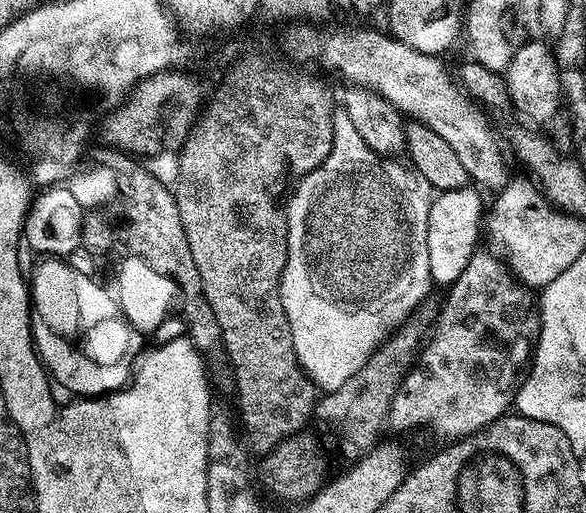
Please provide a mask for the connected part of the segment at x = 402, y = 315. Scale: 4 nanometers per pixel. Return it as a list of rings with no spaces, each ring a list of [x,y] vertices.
[[[335,121],[333,149],[315,170],[309,170],[308,173],[301,175],[295,181],[298,182],[295,186],[293,183],[292,193],[284,206],[286,212],[286,263],[284,272],[278,280],[278,291],[280,300],[284,304],[284,312],[288,316],[292,344],[298,357],[298,363],[301,364],[308,377],[314,381],[315,387],[322,392],[338,390],[340,384],[352,380],[352,376],[356,376],[356,372],[360,372],[360,368],[364,368],[364,364],[372,356],[372,352],[378,349],[431,293],[432,279],[428,264],[428,212],[432,201],[432,187],[413,166],[409,164],[401,166],[400,163],[393,162],[393,160],[393,157],[383,156],[379,151],[371,150],[368,144],[364,144],[364,140],[358,135],[356,128],[352,128],[350,122]]]

